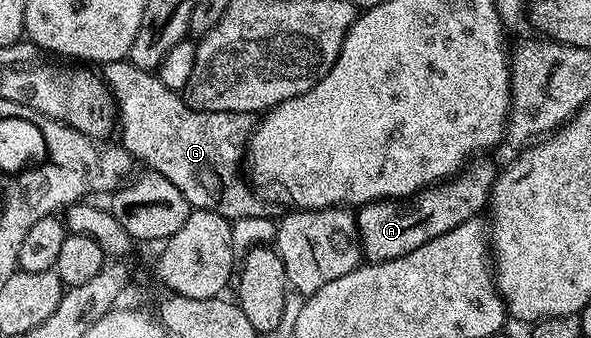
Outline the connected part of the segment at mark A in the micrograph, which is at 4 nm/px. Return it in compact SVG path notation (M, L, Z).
M487 159L472 160L454 177L416 193L406 203L388 199L362 206L355 219L362 256L368 262L397 259L409 255L409 251L417 251L417 247L429 243L429 239L437 239L437 235L461 227L466 220L478 218L488 208L497 176L494 163L483 160Z

